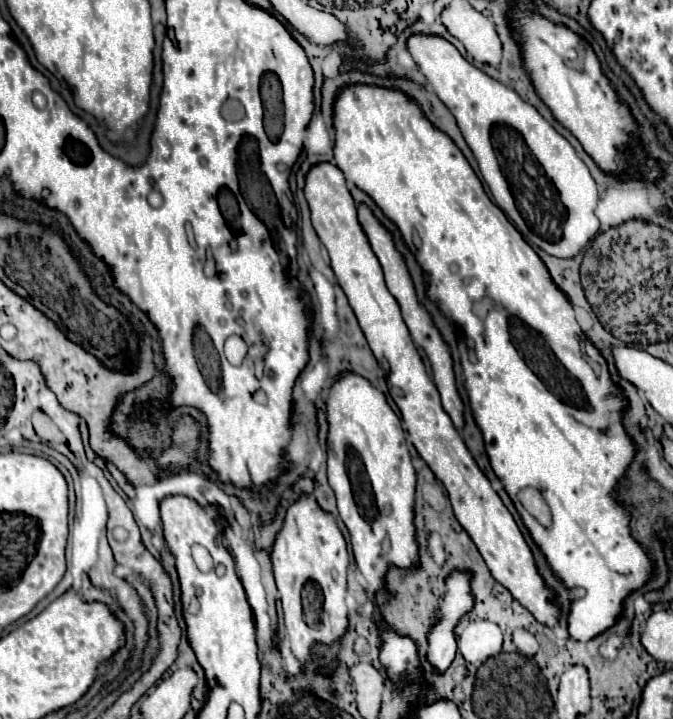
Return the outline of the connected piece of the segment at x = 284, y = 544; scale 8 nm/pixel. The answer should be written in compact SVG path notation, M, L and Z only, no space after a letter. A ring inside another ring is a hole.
M301 494L285 512L281 530L271 548L277 590L281 594L289 646L299 662L309 658L315 642L331 644L347 630L347 542L335 522L313 496Z

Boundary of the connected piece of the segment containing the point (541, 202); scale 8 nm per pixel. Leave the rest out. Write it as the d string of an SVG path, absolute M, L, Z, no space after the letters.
M417 32L407 38L407 50L413 56L417 68L427 78L427 84L455 116L465 142L477 158L479 170L491 190L495 204L509 216L509 220L517 226L529 244L557 258L577 256L599 232L599 218L595 216L599 192L595 180L589 174L589 168L575 154L573 146L561 134L557 134L555 128L531 104L521 100L517 92L467 62L445 38Z

